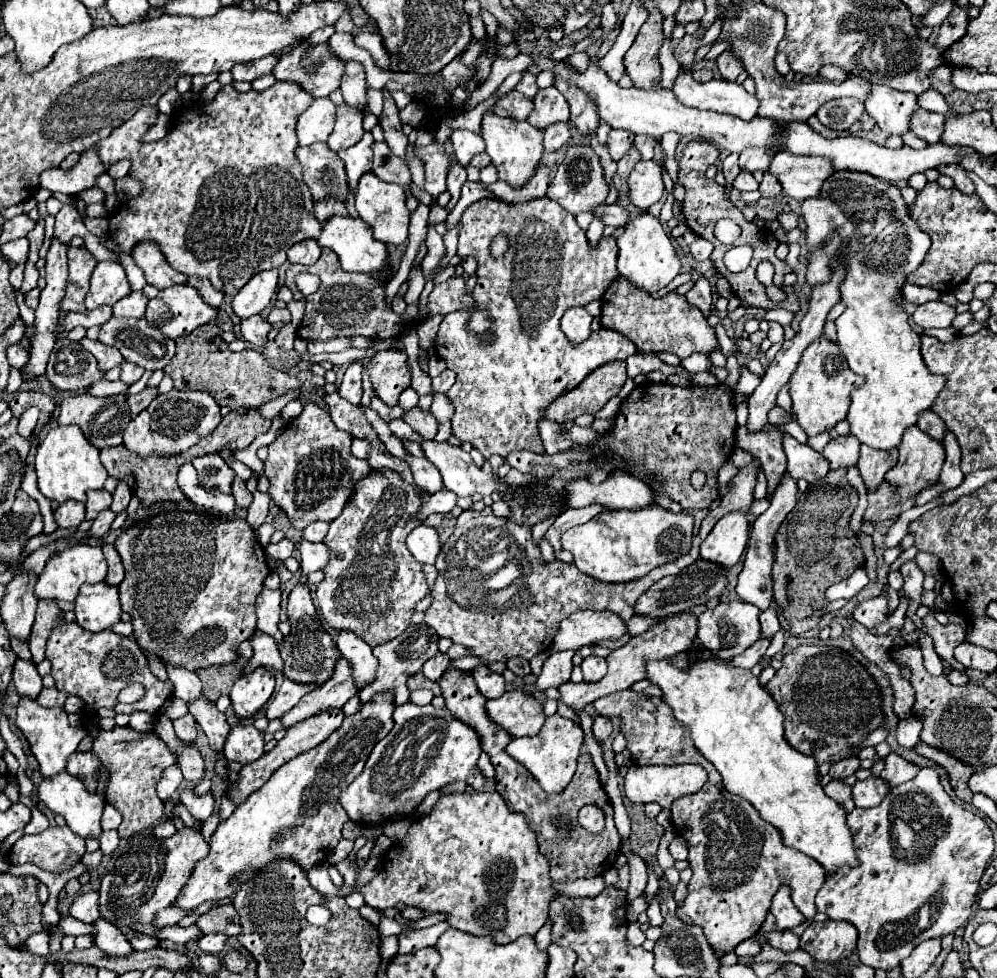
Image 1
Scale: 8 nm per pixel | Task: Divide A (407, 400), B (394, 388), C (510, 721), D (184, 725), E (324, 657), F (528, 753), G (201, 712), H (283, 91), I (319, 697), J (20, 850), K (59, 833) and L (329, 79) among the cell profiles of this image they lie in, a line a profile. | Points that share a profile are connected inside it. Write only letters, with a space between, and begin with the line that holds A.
A
B
C
D
E
F
G
H
I
J K
L

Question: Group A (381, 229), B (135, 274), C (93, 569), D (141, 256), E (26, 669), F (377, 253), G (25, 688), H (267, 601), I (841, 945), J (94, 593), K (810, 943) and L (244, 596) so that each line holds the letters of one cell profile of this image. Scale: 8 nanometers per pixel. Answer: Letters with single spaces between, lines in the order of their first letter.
A
B
C
D
E G
F
H
I K
J
L

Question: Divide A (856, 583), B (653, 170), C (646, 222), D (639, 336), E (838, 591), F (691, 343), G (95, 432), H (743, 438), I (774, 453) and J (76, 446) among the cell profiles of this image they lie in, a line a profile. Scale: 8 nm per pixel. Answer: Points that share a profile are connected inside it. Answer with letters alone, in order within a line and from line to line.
A E
B
C
D F
G
H I
J

